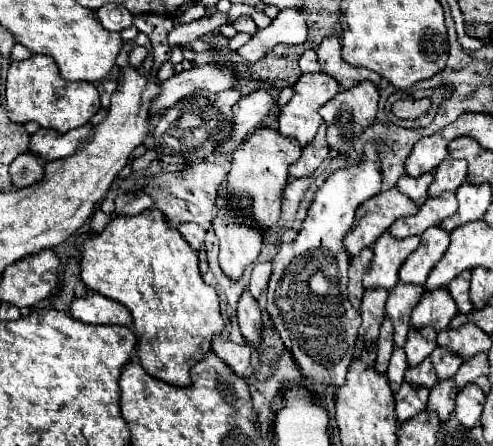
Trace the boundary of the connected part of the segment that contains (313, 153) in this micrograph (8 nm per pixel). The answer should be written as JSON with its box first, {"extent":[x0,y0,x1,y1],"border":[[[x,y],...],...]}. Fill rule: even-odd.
{"extent":[289,126,329,178],"border":[[[321,126],[313,142],[309,142],[309,146],[303,148],[301,160],[289,166],[289,178],[311,176],[321,166],[321,162],[327,158],[327,154],[329,154],[329,146],[325,140],[325,126]]]}

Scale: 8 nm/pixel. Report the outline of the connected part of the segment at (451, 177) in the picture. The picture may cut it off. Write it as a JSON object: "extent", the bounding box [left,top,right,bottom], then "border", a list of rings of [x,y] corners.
{"extent":[429,156,467,198],"border":[[[447,156],[433,172],[429,196],[437,198],[443,192],[457,192],[457,188],[465,182],[465,178],[467,178],[467,162]]]}

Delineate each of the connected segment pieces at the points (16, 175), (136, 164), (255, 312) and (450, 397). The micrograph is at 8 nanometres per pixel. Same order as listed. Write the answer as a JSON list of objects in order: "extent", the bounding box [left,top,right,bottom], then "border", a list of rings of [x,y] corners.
[{"extent":[9,152,47,188],"border":[[[31,152],[17,156],[9,168],[13,184],[17,188],[27,188],[27,186],[39,182],[45,176],[45,164],[47,164],[45,158],[31,154]]]},{"extent":[132,150,157,172],"border":[[[148,150],[144,155],[137,157],[132,162],[132,172],[141,171],[148,167],[148,164],[157,158],[155,150]]]},{"extent":[237,290,263,348],"border":[[[245,290],[245,294],[241,296],[241,302],[237,306],[237,320],[239,320],[239,328],[241,328],[241,334],[247,340],[247,344],[257,348],[261,342],[263,324],[261,324],[261,310],[259,310],[257,302],[253,300],[253,296],[249,294],[249,290]]]},{"extent":[427,380,457,422],"border":[[[453,380],[439,382],[429,394],[427,410],[435,412],[441,418],[441,422],[447,422],[455,410],[455,396],[457,396],[457,388],[453,386]]]}]

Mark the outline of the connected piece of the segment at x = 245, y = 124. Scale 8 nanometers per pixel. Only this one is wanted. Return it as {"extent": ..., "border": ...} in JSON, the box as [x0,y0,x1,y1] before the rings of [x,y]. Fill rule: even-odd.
{"extent":[219,88,275,154],"border":[[[261,88],[255,90],[247,96],[243,96],[235,106],[233,106],[233,134],[227,138],[227,142],[219,148],[221,154],[227,154],[235,148],[235,144],[243,142],[245,136],[255,130],[261,120],[267,118],[269,110],[273,108],[275,98],[269,90]]]}

